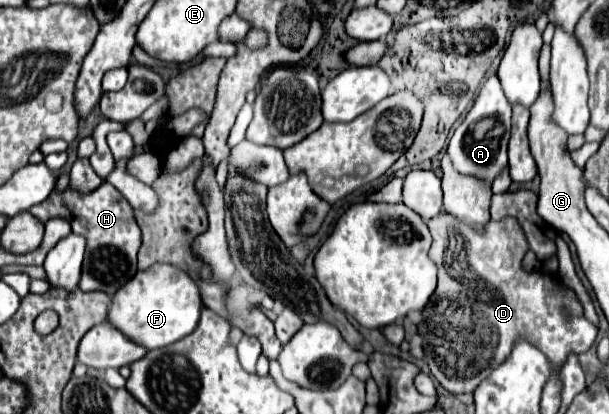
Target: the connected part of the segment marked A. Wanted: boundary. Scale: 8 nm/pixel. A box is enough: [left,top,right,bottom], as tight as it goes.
[448,73,512,183]

